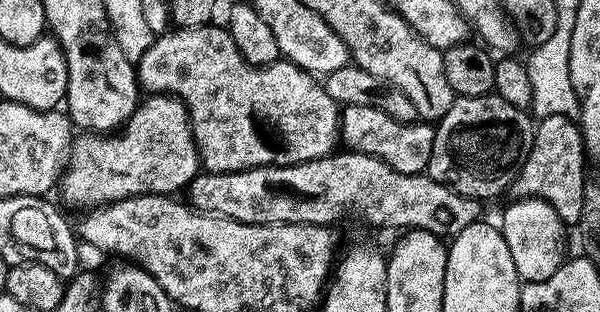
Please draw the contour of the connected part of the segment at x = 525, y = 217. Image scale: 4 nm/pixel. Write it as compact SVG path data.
M520 197L510 201L511 204L504 210L499 229L505 238L506 246L513 257L513 264L517 267L519 278L527 283L543 282L550 275L555 274L566 257L565 253L565 231L566 225L555 210L543 199L533 199L531 197Z

